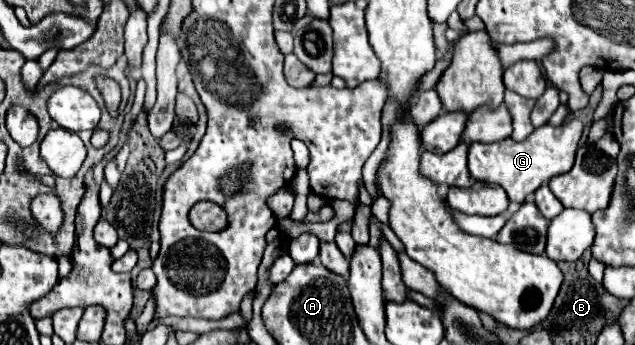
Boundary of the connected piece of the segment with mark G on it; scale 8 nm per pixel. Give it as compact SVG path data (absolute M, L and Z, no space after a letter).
M568 119L558 127L550 123L538 127L524 141L514 139L502 139L496 143L476 141L468 147L468 169L472 179L496 183L508 193L510 201L524 203L524 199L530 193L534 193L544 181L572 169L580 135L582 135L582 123L578 119Z

